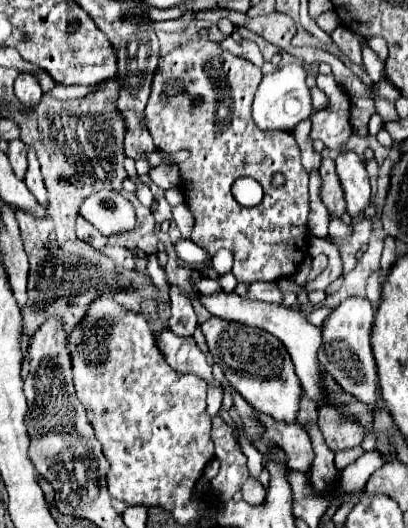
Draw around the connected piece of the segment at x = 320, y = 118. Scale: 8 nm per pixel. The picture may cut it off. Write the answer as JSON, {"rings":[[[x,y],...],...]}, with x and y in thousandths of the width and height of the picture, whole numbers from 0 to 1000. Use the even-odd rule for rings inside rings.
{"rings":[[[782,140],[777,163],[801,178],[811,189],[806,208],[777,208],[762,216],[767,246],[762,265],[782,261],[801,280],[836,284],[841,269],[860,258],[860,235],[855,235],[855,186],[836,170],[836,163],[821,155],[816,140]]]}

